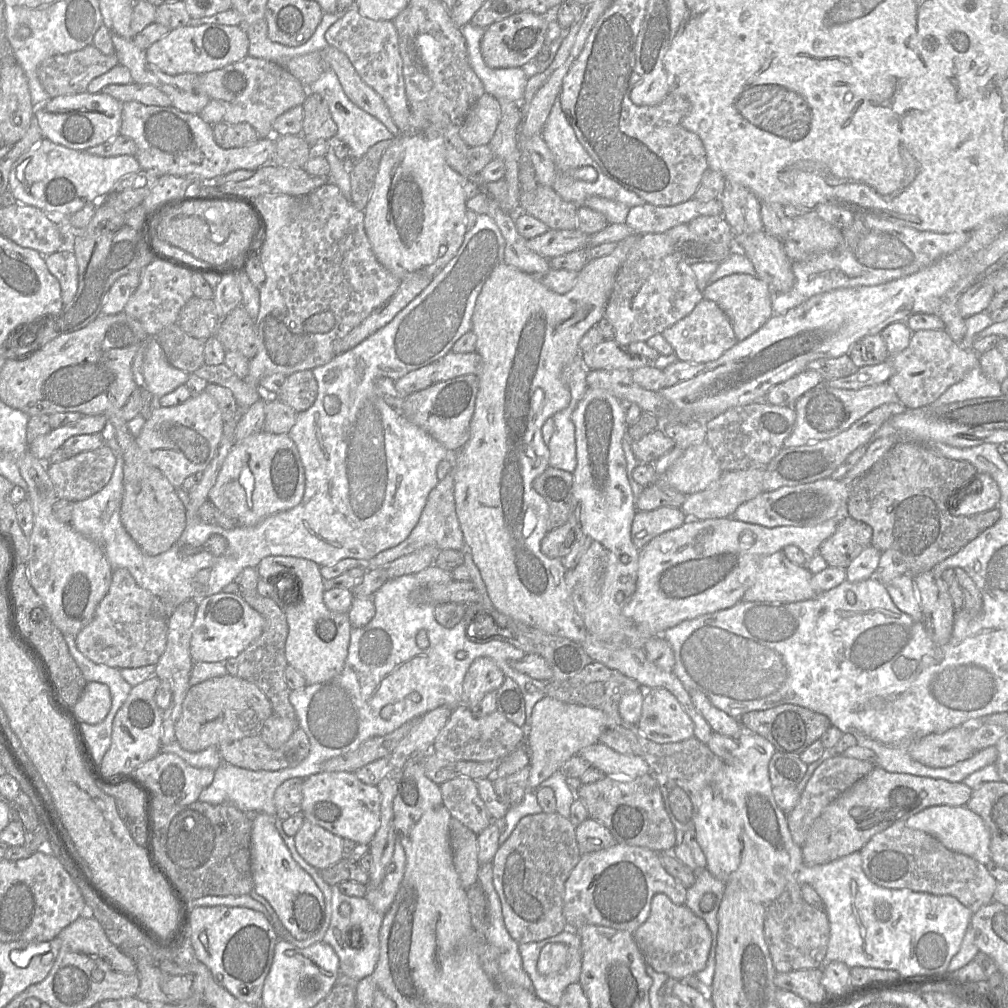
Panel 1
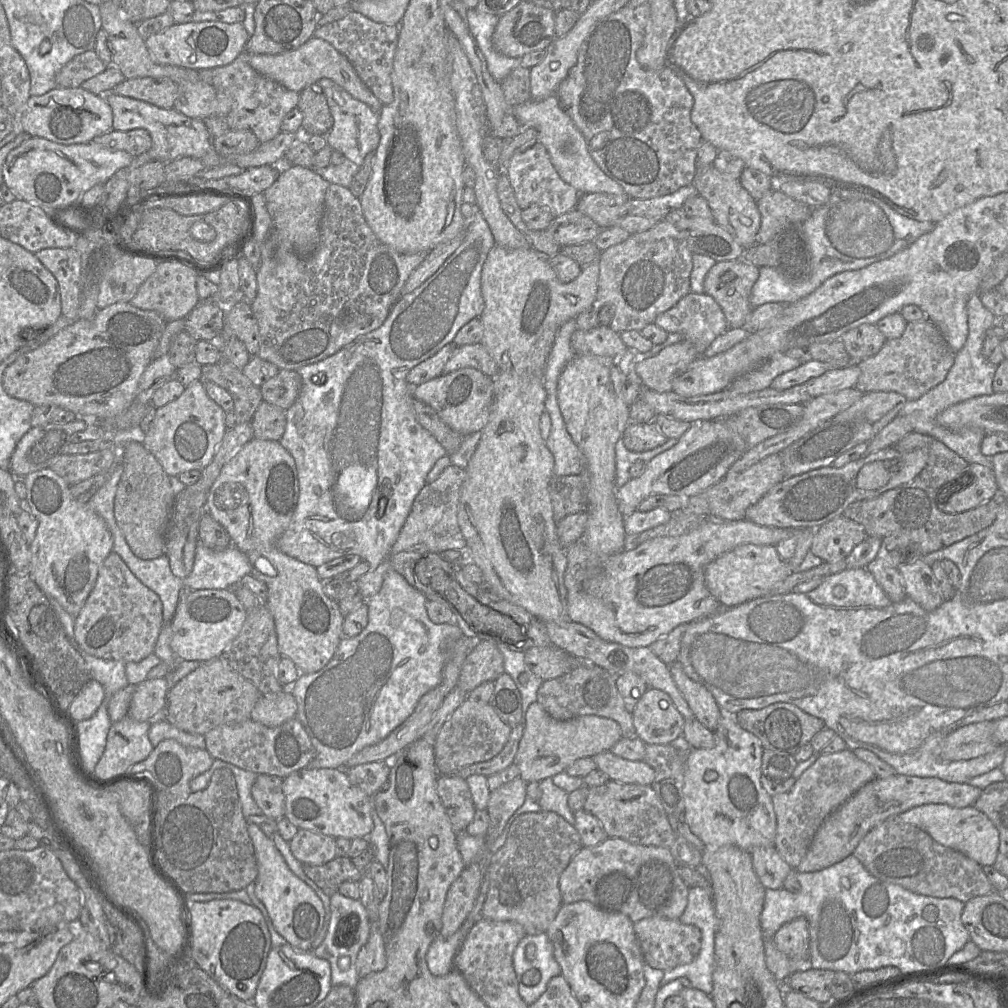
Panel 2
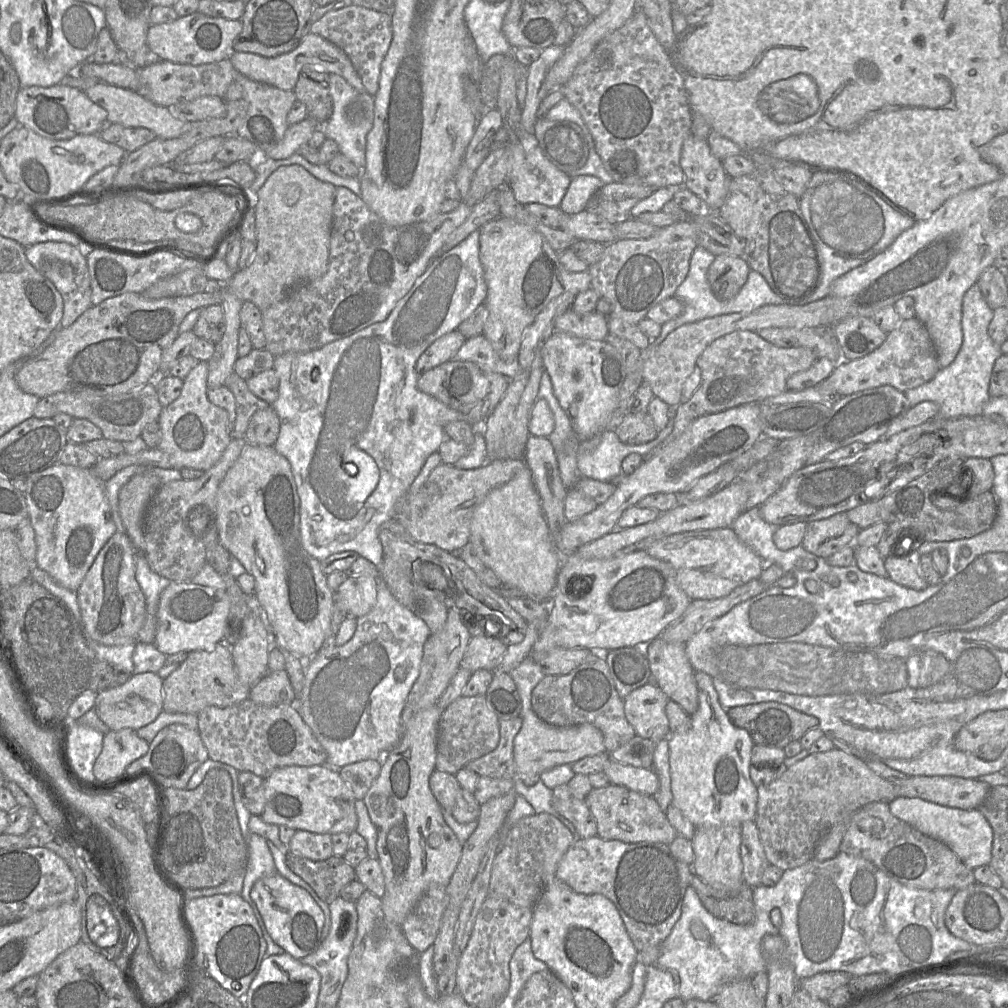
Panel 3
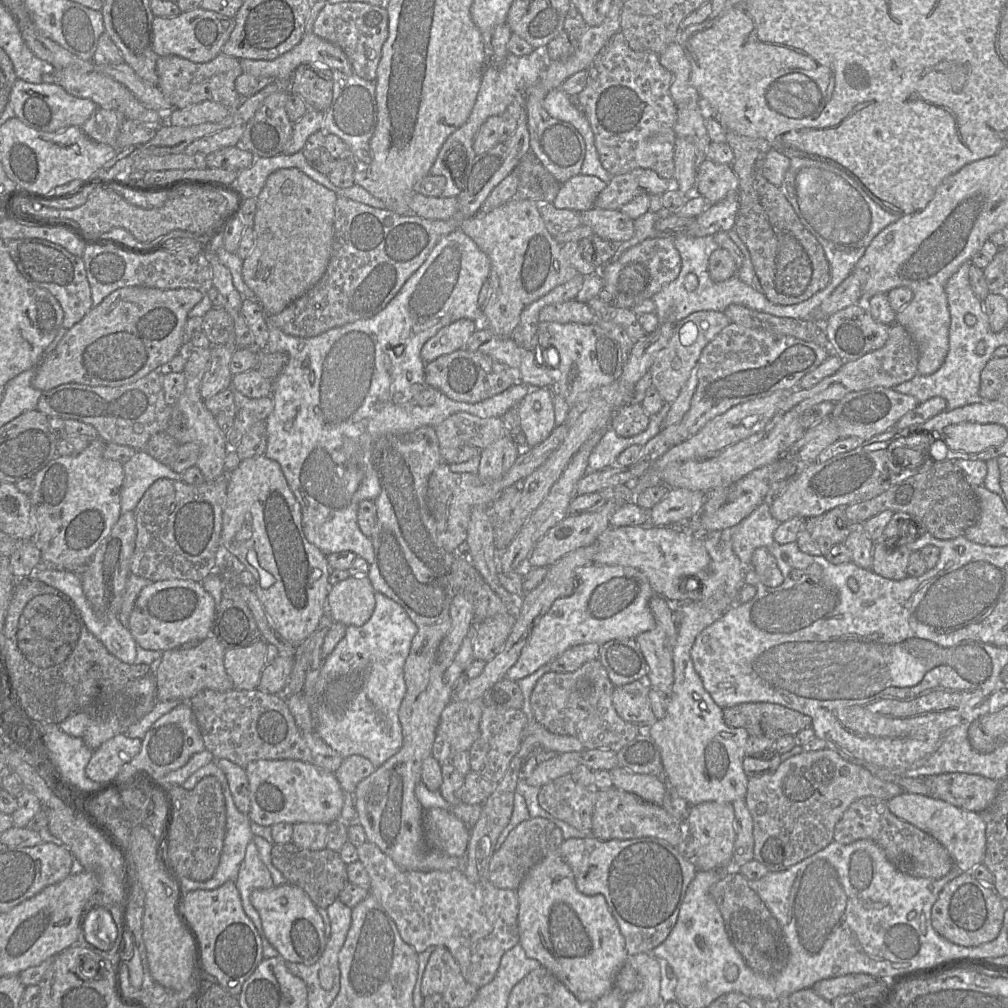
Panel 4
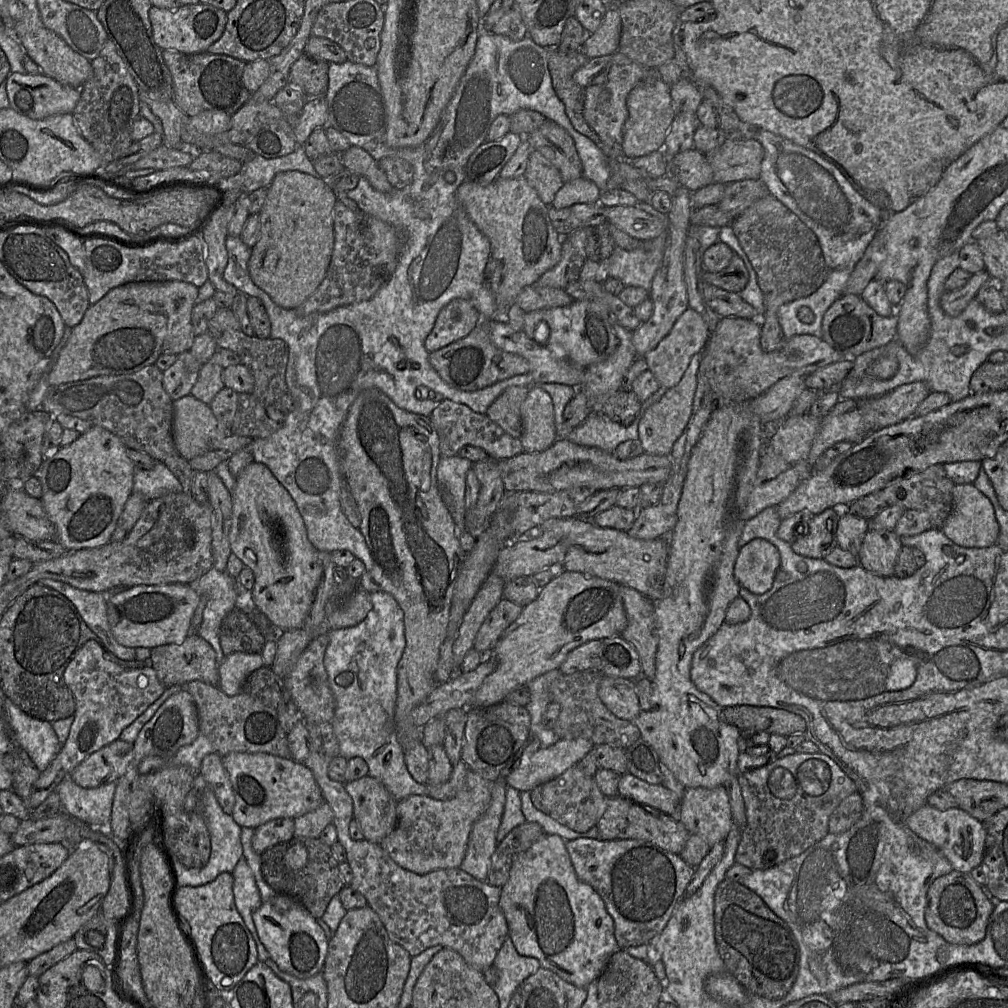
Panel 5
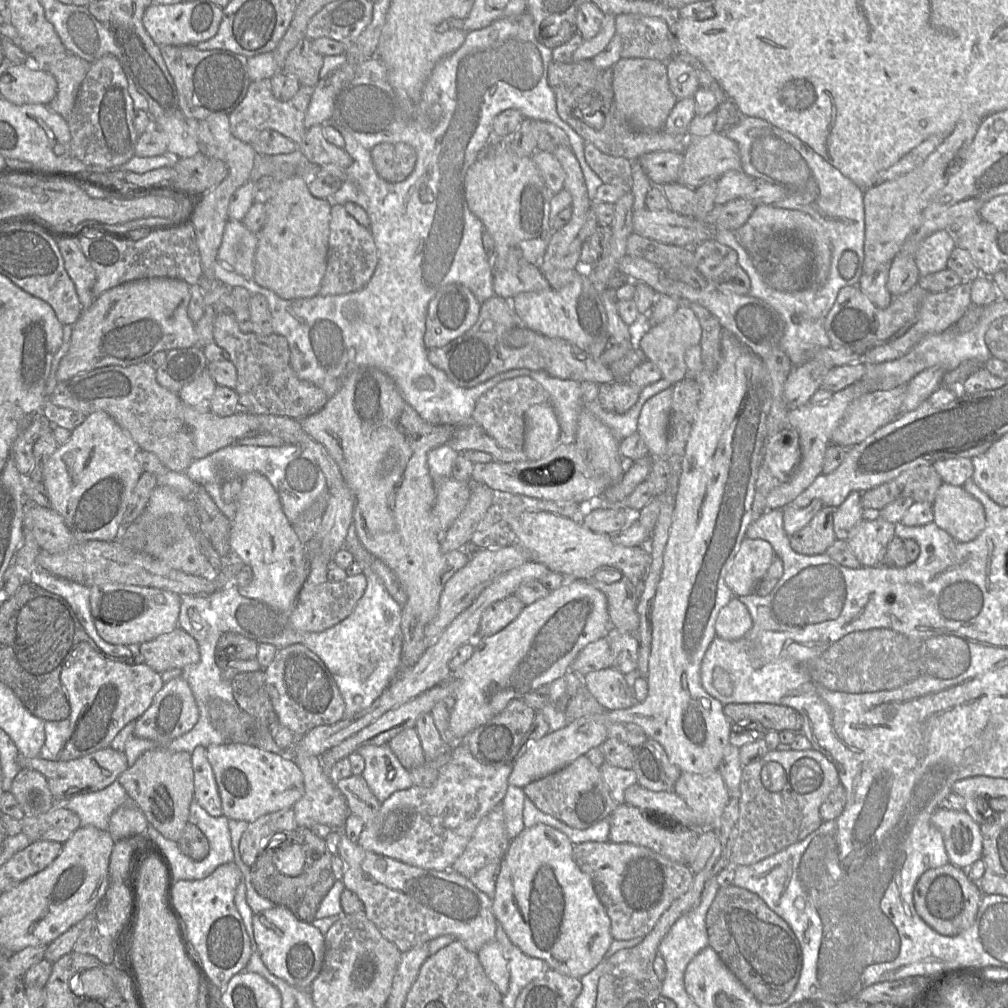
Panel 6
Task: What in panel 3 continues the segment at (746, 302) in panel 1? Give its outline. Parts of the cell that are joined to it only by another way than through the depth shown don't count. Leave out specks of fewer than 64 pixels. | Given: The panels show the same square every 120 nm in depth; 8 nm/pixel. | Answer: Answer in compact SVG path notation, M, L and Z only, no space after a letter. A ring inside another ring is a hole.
M718 255L709 266L707 280L717 299L730 300L746 283L750 271L742 256Z

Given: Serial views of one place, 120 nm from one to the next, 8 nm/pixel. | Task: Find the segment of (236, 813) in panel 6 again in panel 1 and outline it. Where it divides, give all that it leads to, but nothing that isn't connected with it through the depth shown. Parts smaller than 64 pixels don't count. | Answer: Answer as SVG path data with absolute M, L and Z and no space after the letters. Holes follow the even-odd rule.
M319 772L303 780L301 814L329 832L369 845L380 826L381 793L350 772Z

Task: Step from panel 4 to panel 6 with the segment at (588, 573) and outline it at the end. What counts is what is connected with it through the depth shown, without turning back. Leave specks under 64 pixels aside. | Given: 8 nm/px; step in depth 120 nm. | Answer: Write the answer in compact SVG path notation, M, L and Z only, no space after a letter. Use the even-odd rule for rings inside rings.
M567 580L545 598L525 606L517 618L498 633L477 637L472 656L452 672L451 679L456 681L456 701L450 713L450 731L458 740L462 740L468 733L502 712L511 700L522 699L527 692L548 686L564 676L570 671L570 665L579 652L589 643L606 637L610 628L606 596L586 580Z

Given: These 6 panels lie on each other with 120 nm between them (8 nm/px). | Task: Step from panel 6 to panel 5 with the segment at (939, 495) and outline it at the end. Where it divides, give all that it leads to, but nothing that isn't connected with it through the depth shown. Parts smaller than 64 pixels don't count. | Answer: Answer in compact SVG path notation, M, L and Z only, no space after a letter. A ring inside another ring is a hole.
M972 483L955 485L952 511L940 530L959 546L989 547L997 541L1000 527L991 501Z

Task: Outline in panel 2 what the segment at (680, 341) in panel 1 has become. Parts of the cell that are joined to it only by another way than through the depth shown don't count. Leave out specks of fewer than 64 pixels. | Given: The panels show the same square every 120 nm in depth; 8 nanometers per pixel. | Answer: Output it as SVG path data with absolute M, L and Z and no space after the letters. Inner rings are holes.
M689 293L654 320L667 333L679 333L692 343L700 356L728 329L728 322L717 302L707 294Z

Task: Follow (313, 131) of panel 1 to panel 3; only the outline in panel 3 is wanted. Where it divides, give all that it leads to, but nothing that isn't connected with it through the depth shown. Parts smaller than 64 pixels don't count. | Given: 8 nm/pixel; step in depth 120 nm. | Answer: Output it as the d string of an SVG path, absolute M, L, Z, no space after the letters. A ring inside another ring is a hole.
M303 69L293 89L296 100L307 108L307 118L322 127L333 112L333 99L327 84L321 84L306 76Z

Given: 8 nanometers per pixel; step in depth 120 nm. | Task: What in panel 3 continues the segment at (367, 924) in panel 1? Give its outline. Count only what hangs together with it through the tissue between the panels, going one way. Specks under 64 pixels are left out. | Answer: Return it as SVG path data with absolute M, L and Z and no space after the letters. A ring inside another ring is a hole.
M337 897L330 905L331 926L327 937L321 942L315 952L299 961L313 967L321 976L318 994L318 1005L336 1006L343 984L348 975L347 960L357 934L358 914L356 904Z

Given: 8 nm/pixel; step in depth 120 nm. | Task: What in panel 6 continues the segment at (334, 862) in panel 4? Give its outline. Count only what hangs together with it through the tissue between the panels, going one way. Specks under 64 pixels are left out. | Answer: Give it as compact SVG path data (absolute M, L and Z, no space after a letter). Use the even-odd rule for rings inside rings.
M298 826L285 834L280 841L273 842L263 849L256 862L251 867L251 881L256 892L272 901L275 905L288 908L298 919L312 922L318 907L332 888L336 878L332 871L331 859L333 854L328 850L325 839L314 834L309 828ZM297 843L305 854L305 864L302 872L297 876L281 873L273 863L275 851L282 844Z

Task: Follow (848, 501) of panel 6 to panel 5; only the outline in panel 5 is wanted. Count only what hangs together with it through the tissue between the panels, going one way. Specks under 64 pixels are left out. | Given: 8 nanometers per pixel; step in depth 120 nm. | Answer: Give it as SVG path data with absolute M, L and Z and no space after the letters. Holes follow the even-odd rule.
M846 509L840 510L839 515L836 531L838 546L857 557L863 539L871 528L870 521L853 515Z

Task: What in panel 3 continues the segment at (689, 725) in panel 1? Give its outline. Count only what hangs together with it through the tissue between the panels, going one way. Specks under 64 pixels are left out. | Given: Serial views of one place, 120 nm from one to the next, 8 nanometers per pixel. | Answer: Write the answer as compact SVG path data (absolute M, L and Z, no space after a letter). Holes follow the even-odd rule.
M654 683L630 692L624 699L624 713L637 736L658 742L671 733L665 707L669 698Z

